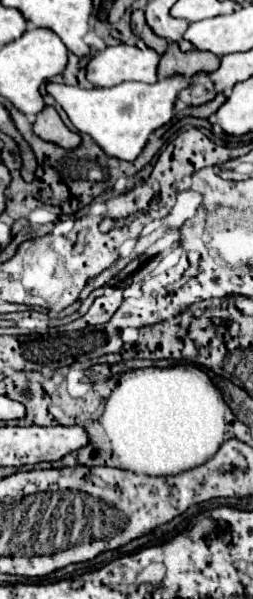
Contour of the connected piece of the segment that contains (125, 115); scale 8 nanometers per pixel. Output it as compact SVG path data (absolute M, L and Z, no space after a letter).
M168 77L152 85L126 81L108 89L104 87L84 89L62 83L48 83L46 91L60 103L72 125L80 133L88 133L104 149L106 155L124 161L134 161L142 153L148 135L172 119L176 95L180 89L188 85L190 83L184 77Z

